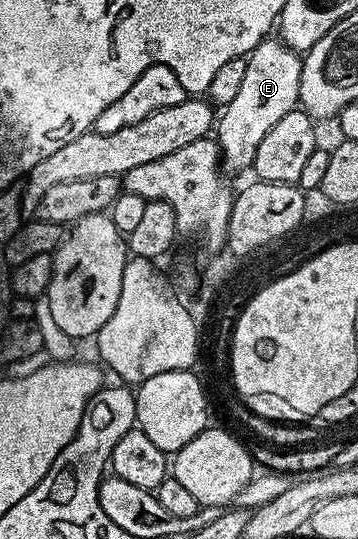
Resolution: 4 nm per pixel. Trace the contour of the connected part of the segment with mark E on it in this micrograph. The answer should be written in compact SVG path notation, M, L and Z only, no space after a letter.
M267 38L251 50L246 60L244 83L236 98L221 109L216 120L216 141L221 159L234 172L253 169L256 148L264 134L284 118L284 114L295 111L300 101L300 76L303 57L292 51L281 38Z

